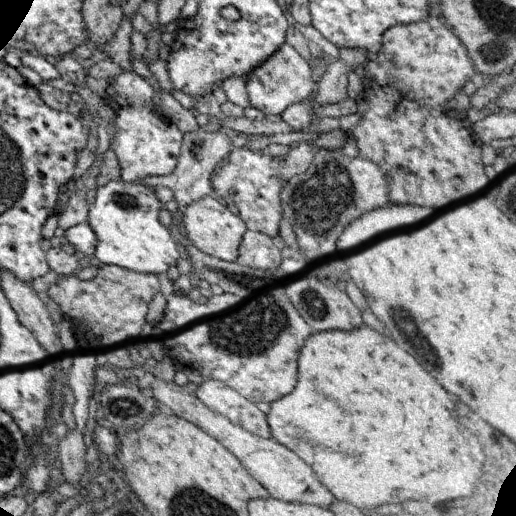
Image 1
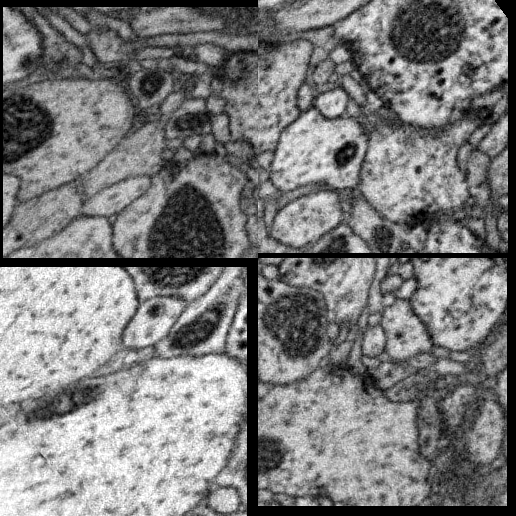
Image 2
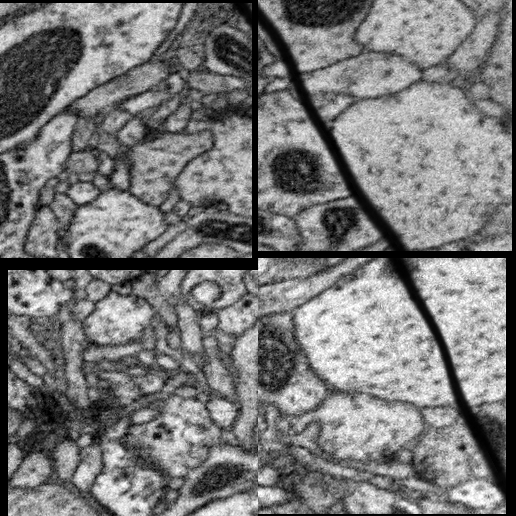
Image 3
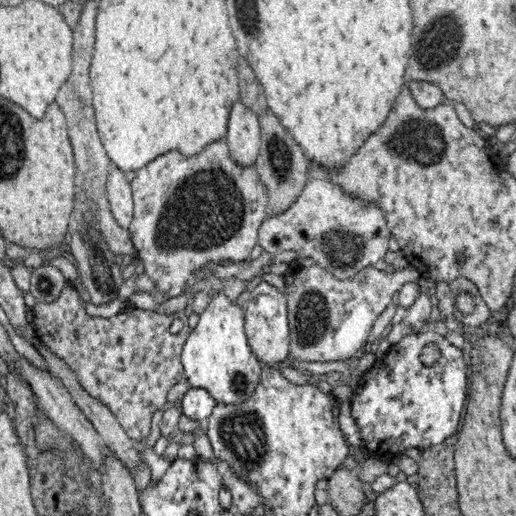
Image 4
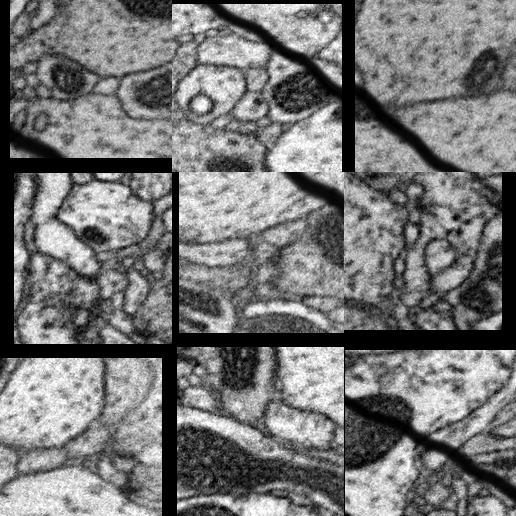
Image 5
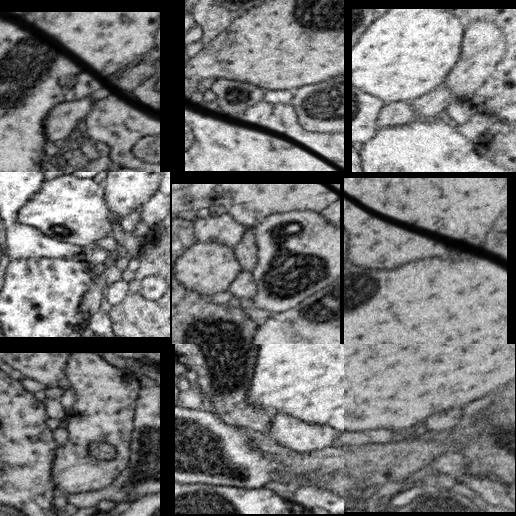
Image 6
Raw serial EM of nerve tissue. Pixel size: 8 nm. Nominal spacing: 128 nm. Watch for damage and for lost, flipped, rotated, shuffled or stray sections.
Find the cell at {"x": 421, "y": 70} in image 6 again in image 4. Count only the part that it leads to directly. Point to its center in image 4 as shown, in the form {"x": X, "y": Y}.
{"x": 25, "y": 52}

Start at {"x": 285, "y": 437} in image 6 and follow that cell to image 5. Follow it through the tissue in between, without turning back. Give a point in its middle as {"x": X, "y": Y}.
{"x": 314, "y": 430}

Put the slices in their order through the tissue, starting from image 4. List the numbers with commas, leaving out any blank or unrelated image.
4, 2, 1, 3, 5, 6

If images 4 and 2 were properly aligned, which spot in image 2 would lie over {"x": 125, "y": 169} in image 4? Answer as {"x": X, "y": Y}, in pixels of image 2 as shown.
{"x": 107, "y": 216}

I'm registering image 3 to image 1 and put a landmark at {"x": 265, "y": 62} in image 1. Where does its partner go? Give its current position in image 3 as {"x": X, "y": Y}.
{"x": 179, "y": 446}

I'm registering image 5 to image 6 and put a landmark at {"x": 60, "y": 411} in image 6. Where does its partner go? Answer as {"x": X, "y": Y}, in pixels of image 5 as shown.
{"x": 404, "y": 213}

